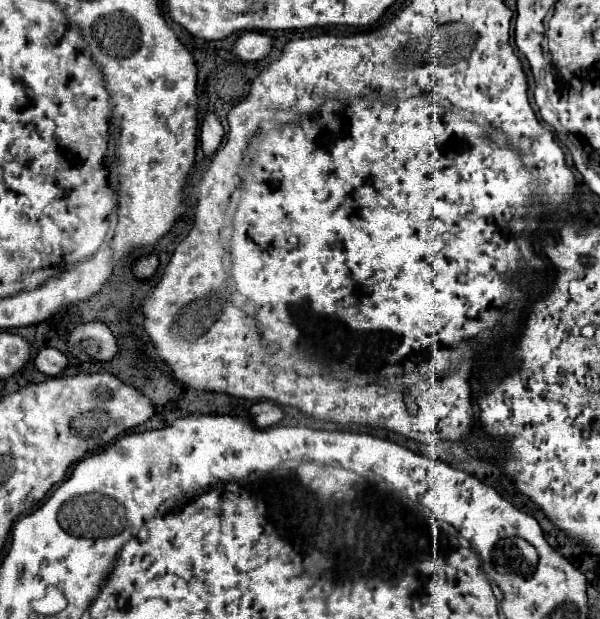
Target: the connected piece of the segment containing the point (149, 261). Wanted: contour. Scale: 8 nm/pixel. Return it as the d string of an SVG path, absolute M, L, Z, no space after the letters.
M154 254L138 258L132 268L132 272L138 280L150 280L156 274L156 270L158 270L158 258Z

